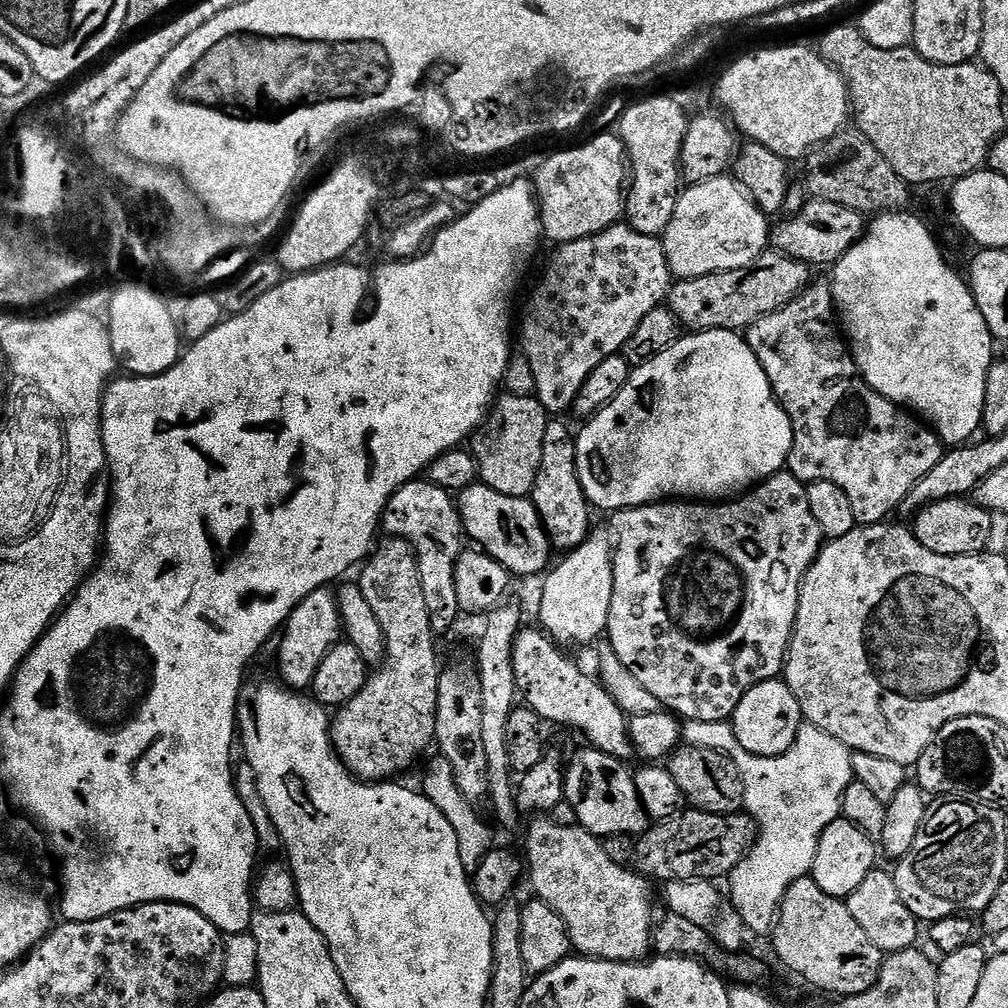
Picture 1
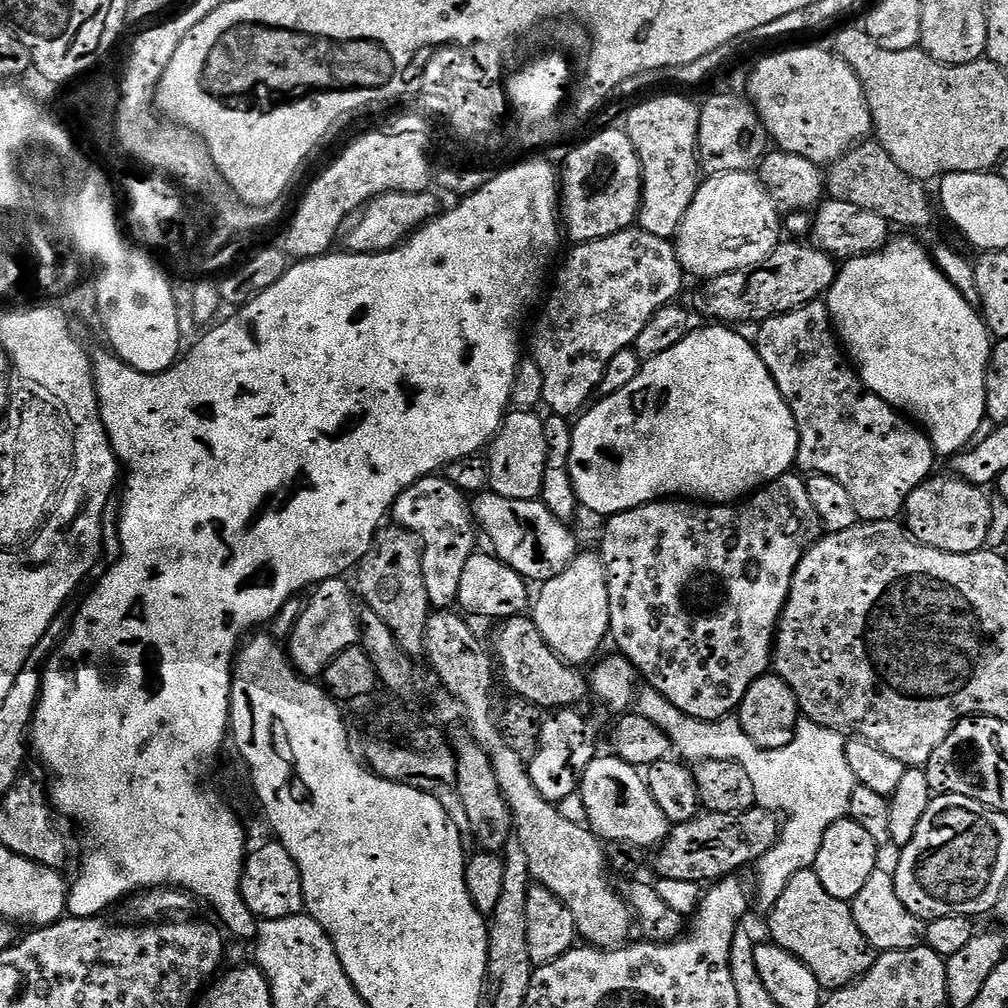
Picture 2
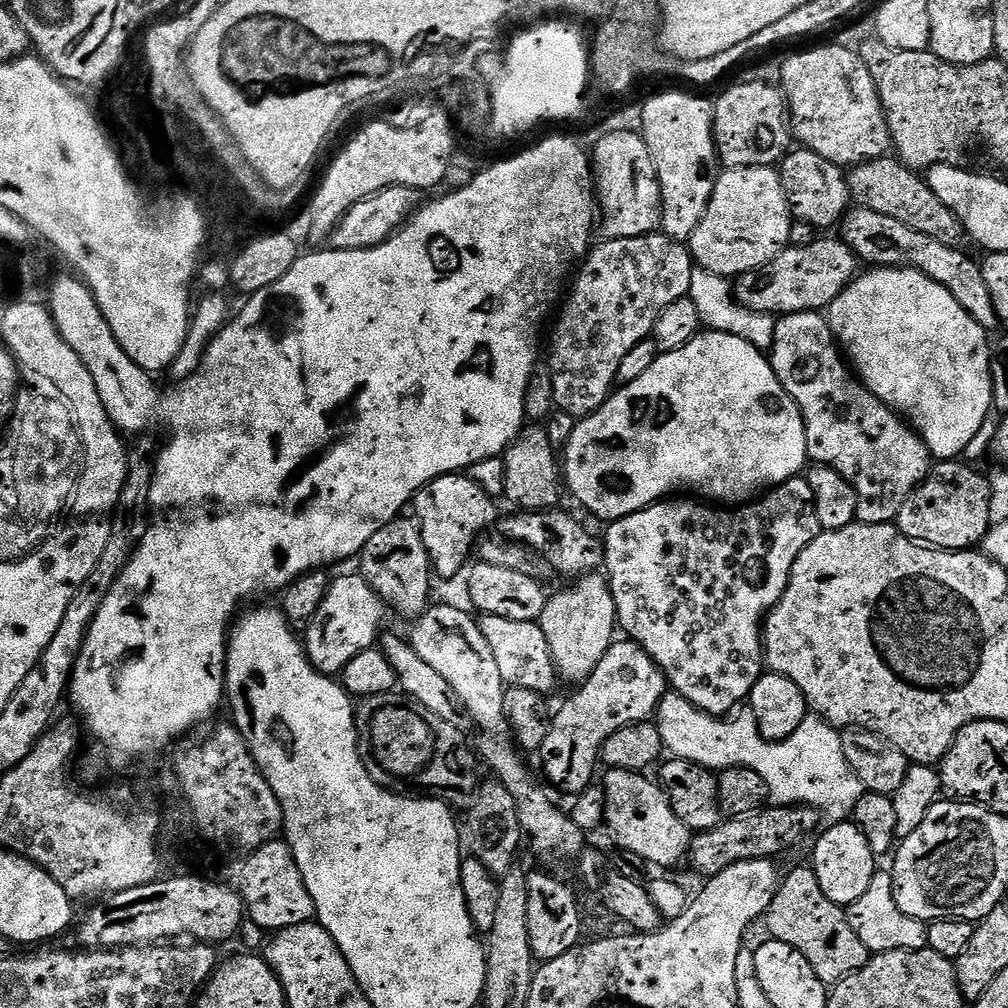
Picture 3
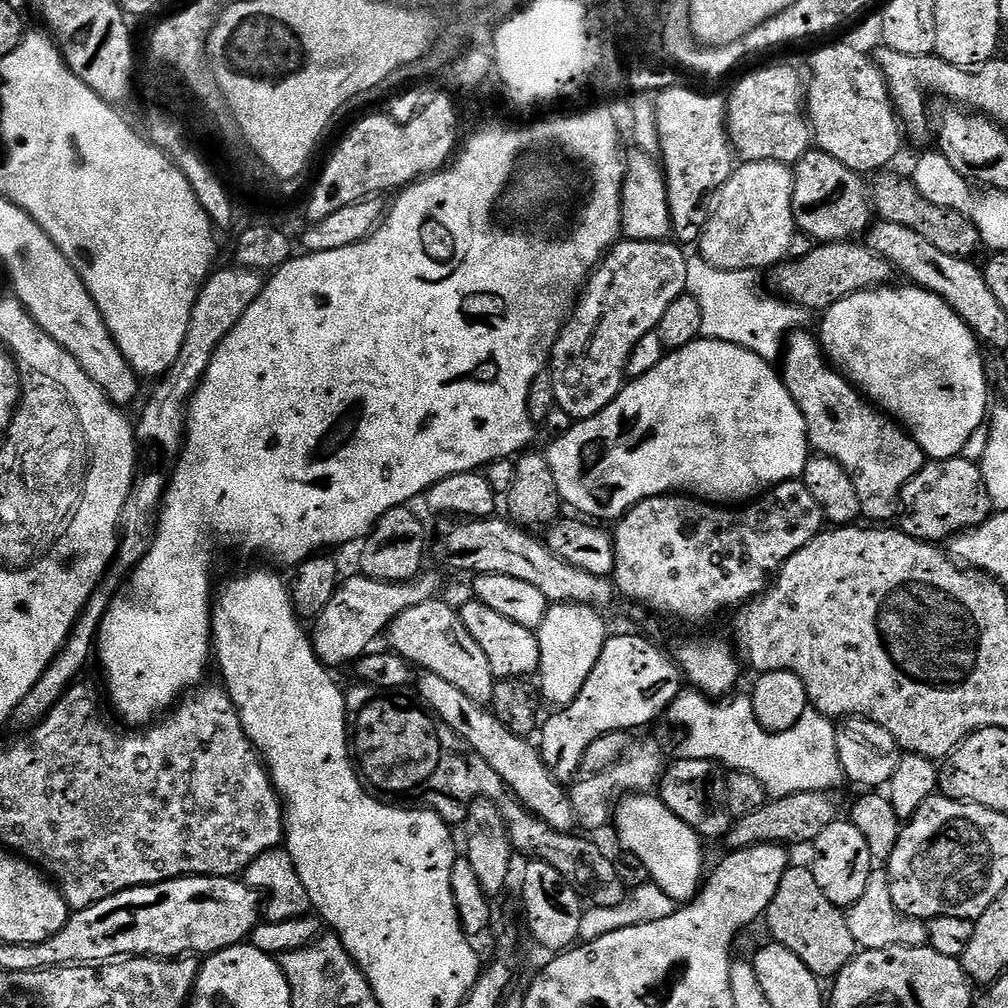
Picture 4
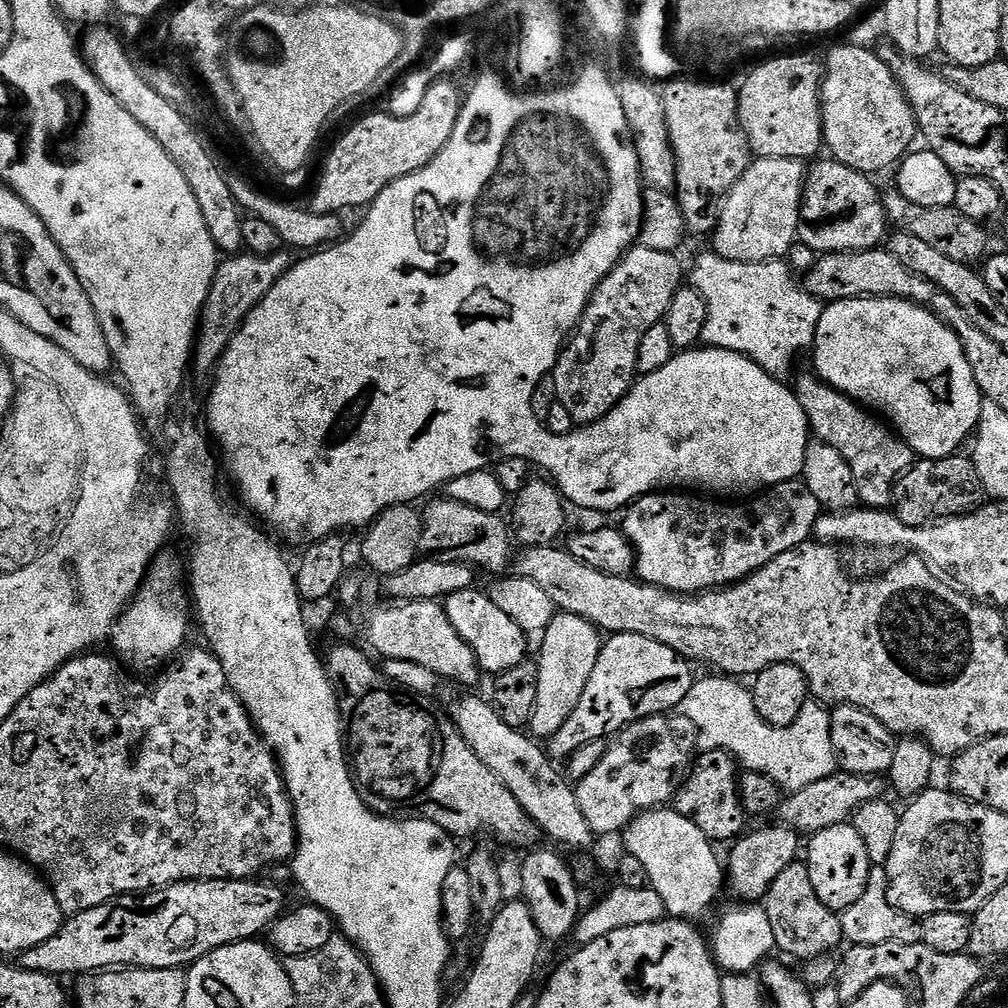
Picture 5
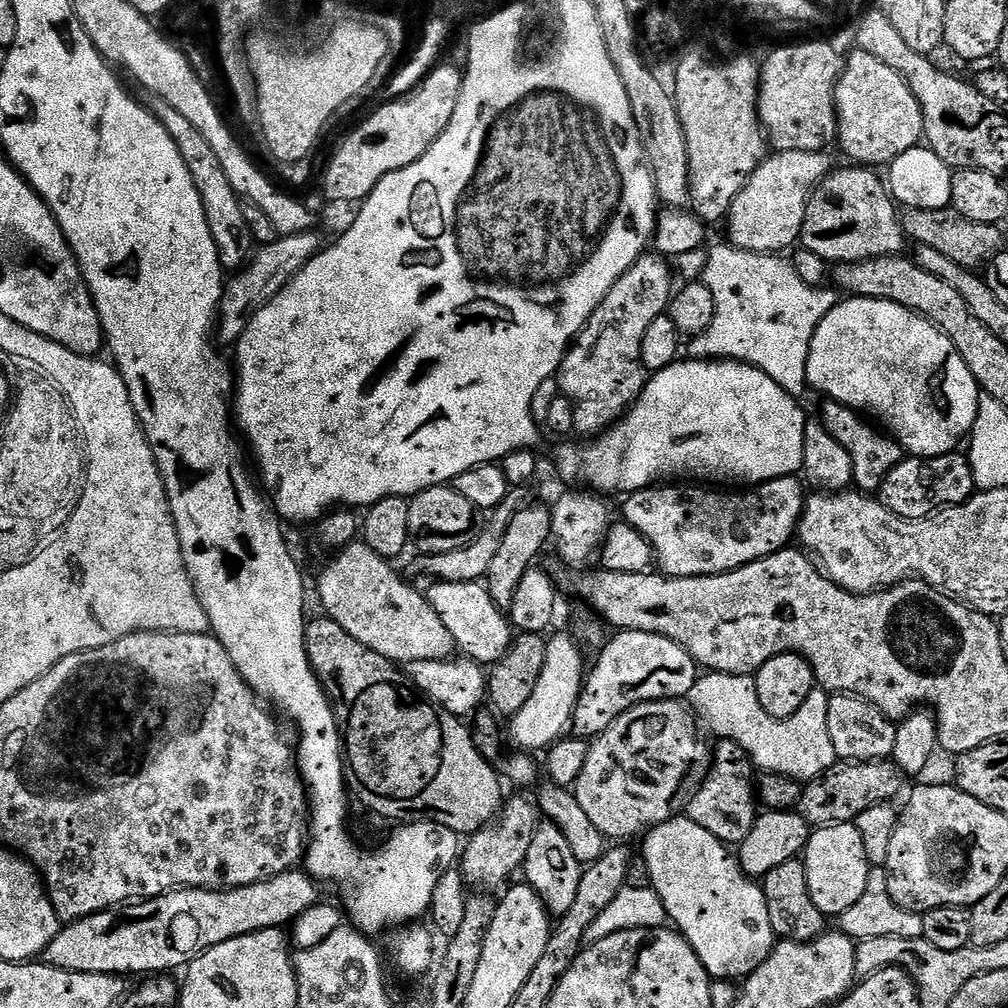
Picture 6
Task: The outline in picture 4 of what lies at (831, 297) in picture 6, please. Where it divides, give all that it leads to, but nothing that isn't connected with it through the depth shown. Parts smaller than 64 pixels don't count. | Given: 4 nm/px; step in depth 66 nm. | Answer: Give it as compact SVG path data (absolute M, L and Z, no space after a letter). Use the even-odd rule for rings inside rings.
M692 254L687 260L685 293L692 296L700 306L700 335L703 339L730 342L772 362L775 357L779 357L787 334L805 327L810 314L807 309L781 297L763 297L756 290L755 276L753 271L720 270L698 254Z

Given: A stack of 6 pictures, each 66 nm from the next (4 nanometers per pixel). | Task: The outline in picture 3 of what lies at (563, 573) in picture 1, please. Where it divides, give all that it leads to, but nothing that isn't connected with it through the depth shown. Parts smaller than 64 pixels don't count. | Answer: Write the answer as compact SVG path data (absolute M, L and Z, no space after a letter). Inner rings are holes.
M589 574L573 584L576 584L573 588L557 596L549 595L548 605L542 610L538 623L546 634L559 679L583 682L594 666L602 662L602 654L606 654L606 650L614 643L618 621L612 590L603 575Z

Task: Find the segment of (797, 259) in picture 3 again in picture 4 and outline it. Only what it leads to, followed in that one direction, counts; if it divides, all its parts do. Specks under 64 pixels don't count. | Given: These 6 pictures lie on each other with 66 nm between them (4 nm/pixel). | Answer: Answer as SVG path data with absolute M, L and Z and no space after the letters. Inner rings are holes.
M820 242L807 256L788 258L775 265L772 274L772 280L777 288L775 291L784 300L807 310L814 310L814 308L826 310L834 306L834 302L850 294L887 285L891 281L888 279L894 276L894 269L886 262L886 258L878 258L878 254L874 254L874 250L870 250L867 243Z

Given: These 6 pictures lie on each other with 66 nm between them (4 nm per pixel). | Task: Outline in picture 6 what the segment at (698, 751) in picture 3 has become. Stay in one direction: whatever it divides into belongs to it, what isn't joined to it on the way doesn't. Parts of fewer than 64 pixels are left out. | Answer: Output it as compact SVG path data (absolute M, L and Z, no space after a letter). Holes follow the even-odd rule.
M705 671L697 679L694 690L690 690L687 699L690 701L692 711L703 723L704 720L708 723L709 730L716 735L716 738L732 740L738 746L742 746L742 750L748 752L753 765L761 773L773 772L779 776L786 776L789 780L807 782L823 774L827 768L831 768L838 760L834 745L830 740L830 733L827 730L829 697L829 693L823 690L814 690L810 694L810 698L806 698L806 702L802 702L798 714L794 714L785 720L779 720L770 714L766 714L766 710L762 710L762 702L756 693L756 682L752 676L735 676L725 672Z

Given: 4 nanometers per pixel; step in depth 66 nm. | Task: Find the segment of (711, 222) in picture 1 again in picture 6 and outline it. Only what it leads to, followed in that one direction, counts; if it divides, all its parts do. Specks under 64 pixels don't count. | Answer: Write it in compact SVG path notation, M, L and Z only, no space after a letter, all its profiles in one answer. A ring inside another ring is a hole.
M782 152L769 155L768 159L760 163L758 170L754 170L742 194L734 198L732 208L728 211L727 239L731 246L748 252L787 253L800 239L809 196L833 168L834 163L824 152Z

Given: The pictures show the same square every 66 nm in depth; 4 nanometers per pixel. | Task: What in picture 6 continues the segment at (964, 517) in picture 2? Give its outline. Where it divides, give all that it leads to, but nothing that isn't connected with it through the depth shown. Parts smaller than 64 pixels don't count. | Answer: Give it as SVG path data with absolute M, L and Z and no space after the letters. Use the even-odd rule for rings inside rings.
M959 451L941 456L908 456L901 460L882 482L878 493L880 503L907 520L921 520L953 504L965 504L977 491L967 455Z

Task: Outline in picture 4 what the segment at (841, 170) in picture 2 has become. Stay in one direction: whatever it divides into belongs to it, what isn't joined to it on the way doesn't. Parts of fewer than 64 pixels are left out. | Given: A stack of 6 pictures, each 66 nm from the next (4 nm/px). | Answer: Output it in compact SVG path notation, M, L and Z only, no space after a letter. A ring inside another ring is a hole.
M884 170L873 175L870 180L870 203L875 215L886 222L898 222L898 226L906 226L914 230L914 234L922 234L926 242L931 242L945 254L954 254L965 258L975 257L976 248L981 247L979 232L970 218L963 216L958 210L946 209L928 202L919 193L913 181L895 176L892 170ZM872 180L872 184L871 184Z

